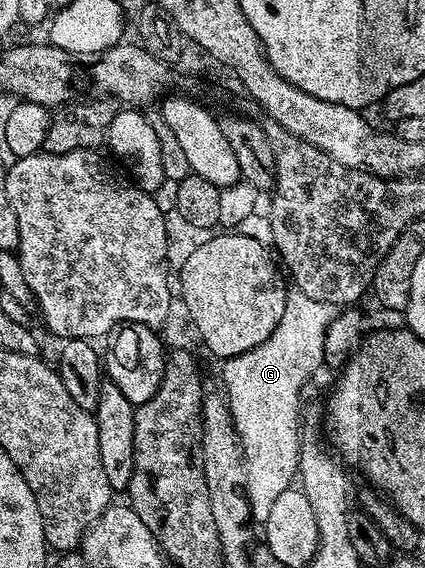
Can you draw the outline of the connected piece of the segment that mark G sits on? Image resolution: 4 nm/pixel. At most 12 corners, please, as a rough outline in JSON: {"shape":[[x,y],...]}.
{"shape":[[289,291],[256,348],[223,361],[257,525],[297,483],[300,387],[333,305]]}

